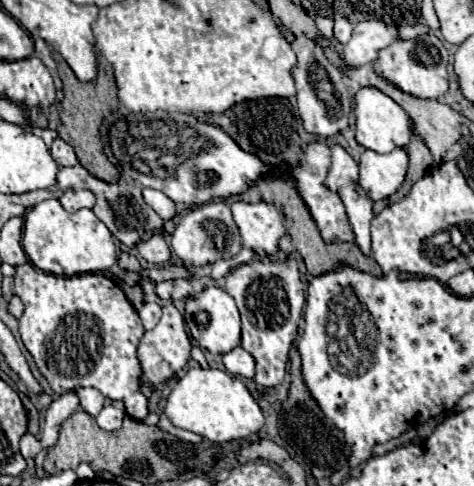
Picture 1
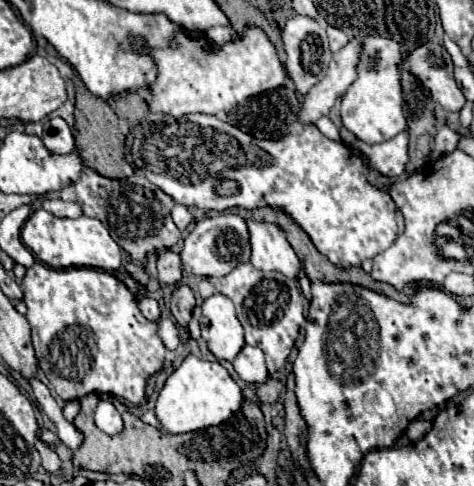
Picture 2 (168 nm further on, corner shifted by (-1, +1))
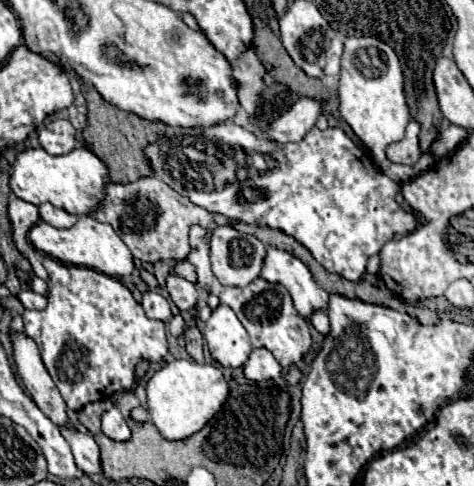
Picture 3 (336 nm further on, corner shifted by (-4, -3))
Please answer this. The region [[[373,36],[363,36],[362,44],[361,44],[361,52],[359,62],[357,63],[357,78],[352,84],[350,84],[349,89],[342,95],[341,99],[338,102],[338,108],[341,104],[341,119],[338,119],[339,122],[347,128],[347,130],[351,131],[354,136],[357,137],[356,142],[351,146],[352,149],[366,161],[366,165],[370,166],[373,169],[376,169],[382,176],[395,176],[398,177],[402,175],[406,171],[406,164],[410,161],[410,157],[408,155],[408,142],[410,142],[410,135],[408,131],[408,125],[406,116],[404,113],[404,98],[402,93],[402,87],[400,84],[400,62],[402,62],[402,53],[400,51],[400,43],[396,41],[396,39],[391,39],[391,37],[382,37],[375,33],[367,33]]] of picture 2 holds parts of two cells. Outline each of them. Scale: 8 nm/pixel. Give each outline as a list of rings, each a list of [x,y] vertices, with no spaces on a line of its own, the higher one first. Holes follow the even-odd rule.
[[[367,33],[373,36],[363,36],[361,44],[361,52],[359,62],[357,63],[357,78],[349,89],[342,95],[338,102],[338,108],[341,104],[341,119],[339,122],[351,131],[357,139],[362,140],[366,144],[376,145],[386,142],[408,129],[406,116],[404,113],[404,98],[402,87],[400,84],[400,62],[402,62],[402,53],[400,51],[400,43],[391,37],[382,37],[375,33]]]
[[[408,129],[401,131],[397,136],[390,138],[386,142],[381,142],[376,145],[369,145],[362,140],[357,139],[351,146],[352,149],[366,161],[366,165],[376,169],[382,176],[398,177],[406,171],[406,164],[410,161],[408,155],[408,142],[410,142],[410,135]]]

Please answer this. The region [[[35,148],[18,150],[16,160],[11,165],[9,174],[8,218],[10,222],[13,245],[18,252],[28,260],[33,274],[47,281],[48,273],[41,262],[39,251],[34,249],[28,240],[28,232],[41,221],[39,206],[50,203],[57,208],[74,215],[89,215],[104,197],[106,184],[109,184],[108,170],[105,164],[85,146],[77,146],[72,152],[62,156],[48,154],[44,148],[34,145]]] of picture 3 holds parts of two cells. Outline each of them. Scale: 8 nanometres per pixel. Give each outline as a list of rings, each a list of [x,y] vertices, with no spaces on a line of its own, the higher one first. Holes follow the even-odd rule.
[[[77,146],[72,152],[62,156],[48,154],[44,148],[18,150],[16,160],[11,165],[9,189],[17,198],[39,207],[50,203],[74,215],[89,215],[104,197],[106,184],[109,184],[105,164],[85,146]]]
[[[13,193],[9,195],[8,218],[10,222],[13,245],[18,252],[28,260],[32,267],[33,274],[47,281],[48,273],[41,262],[39,251],[34,249],[32,243],[28,240],[28,232],[41,221],[39,207],[30,202],[25,202],[17,198]]]

